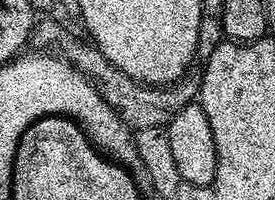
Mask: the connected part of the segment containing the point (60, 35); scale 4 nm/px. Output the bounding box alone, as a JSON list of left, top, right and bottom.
[31,21,201,132]

